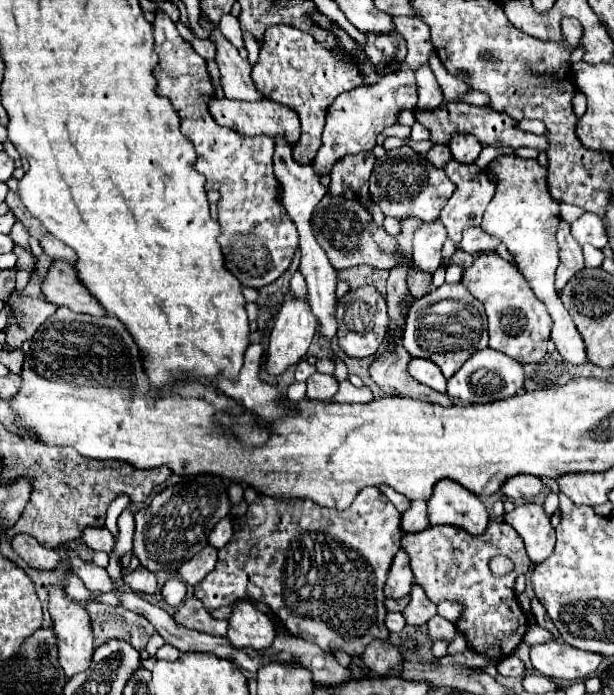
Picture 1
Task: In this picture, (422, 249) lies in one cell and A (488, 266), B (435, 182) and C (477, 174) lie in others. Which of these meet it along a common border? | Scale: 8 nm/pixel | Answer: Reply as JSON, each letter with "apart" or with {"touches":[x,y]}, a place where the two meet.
{"A":"apart","B":{"touches":[431,220]},"C":{"touches":[444,227]}}

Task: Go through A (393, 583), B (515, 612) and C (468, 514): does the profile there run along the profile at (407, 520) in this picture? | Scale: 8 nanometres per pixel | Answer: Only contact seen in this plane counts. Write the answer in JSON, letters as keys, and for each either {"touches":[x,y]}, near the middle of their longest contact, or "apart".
{"A":"apart","B":{"touches":[416,531]},"C":{"touches":[428,513]}}

